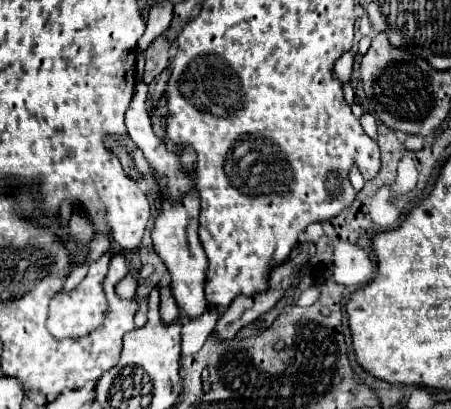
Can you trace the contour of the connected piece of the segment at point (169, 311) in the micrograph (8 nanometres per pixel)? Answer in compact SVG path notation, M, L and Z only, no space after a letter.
M158 285L158 289L160 289L160 315L162 315L164 321L170 323L170 321L178 319L180 309L178 309L168 285Z

